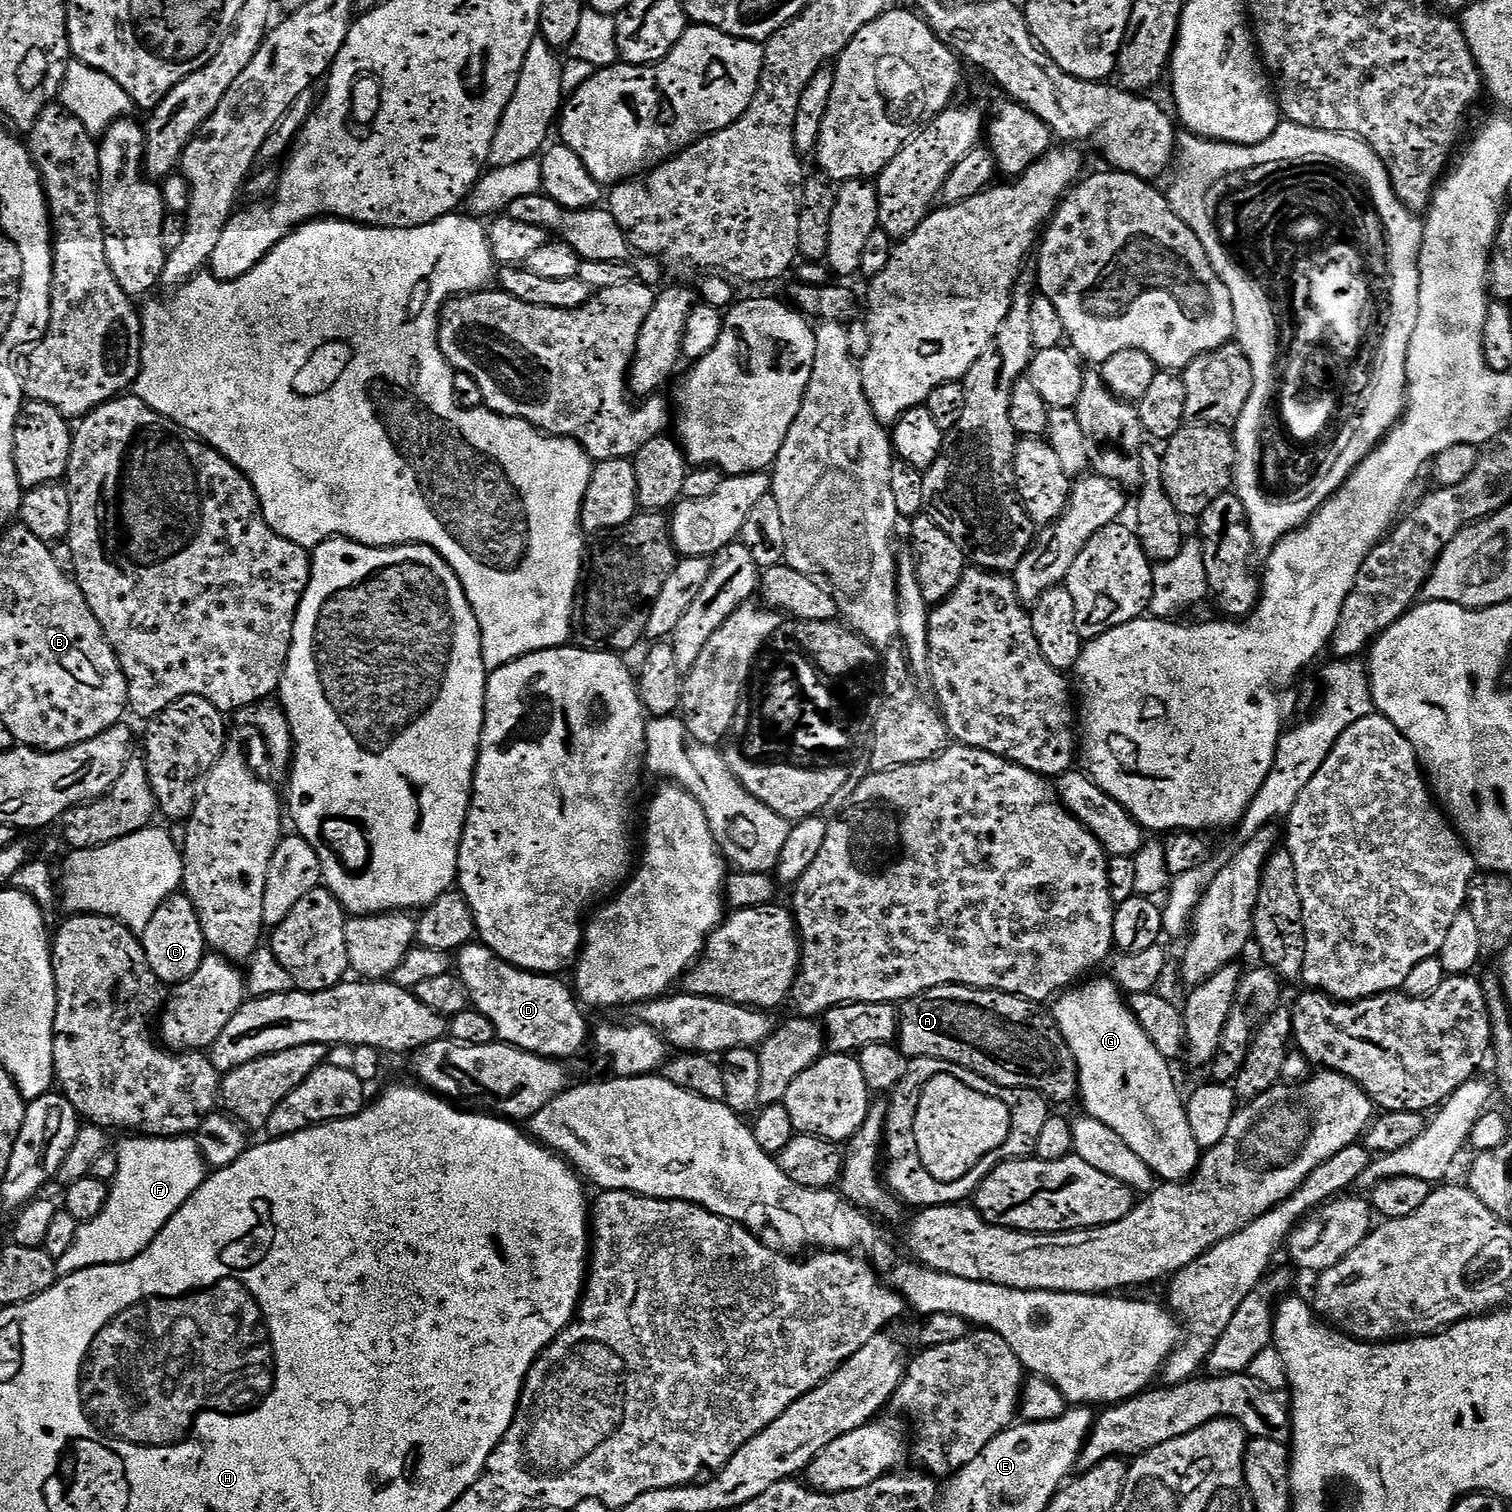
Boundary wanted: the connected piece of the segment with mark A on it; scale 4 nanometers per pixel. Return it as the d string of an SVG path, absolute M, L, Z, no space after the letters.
M944 984L899 1005L898 1048L905 1057L938 1058L982 1075L998 1087L1038 1091L1045 1101L1064 1104L1078 1096L1076 1060L1056 1021L1039 1003L1005 992Z

